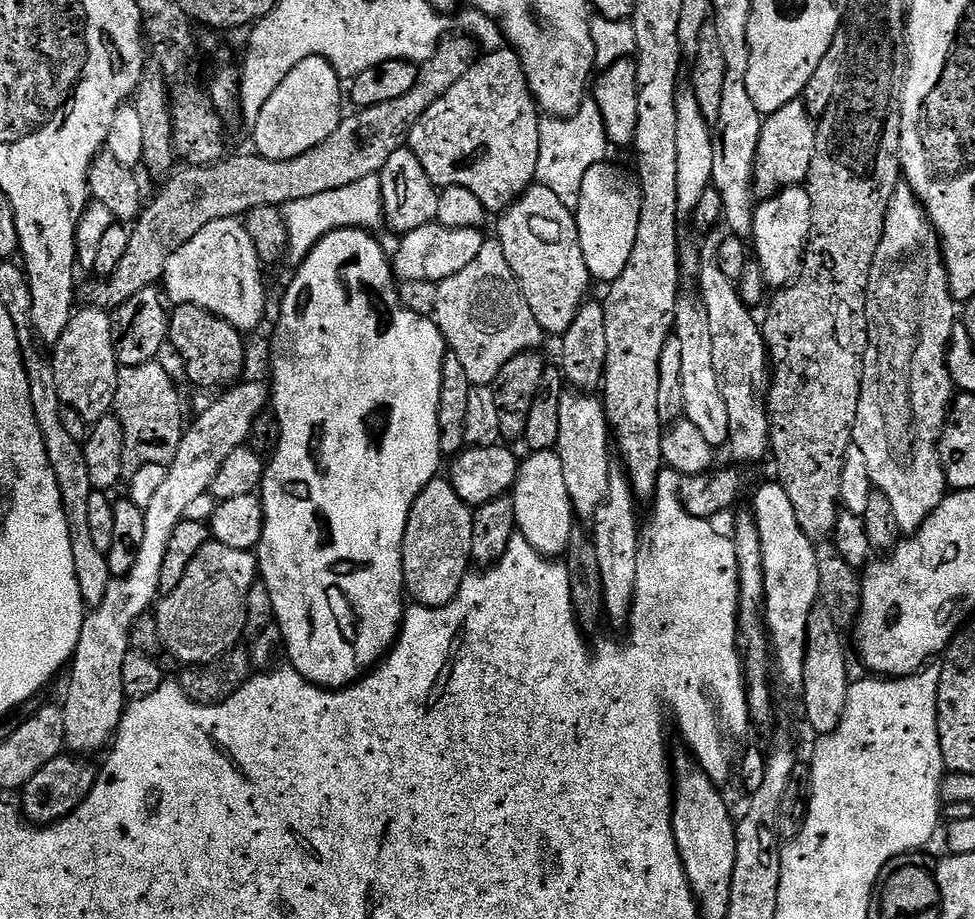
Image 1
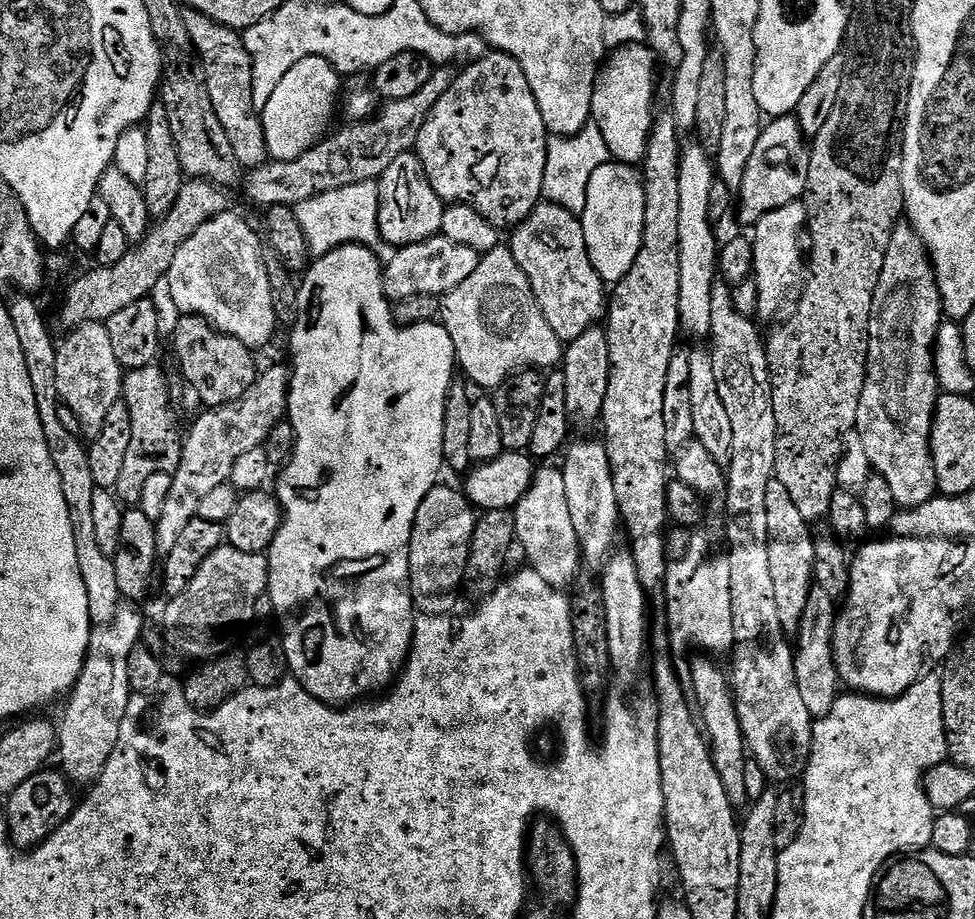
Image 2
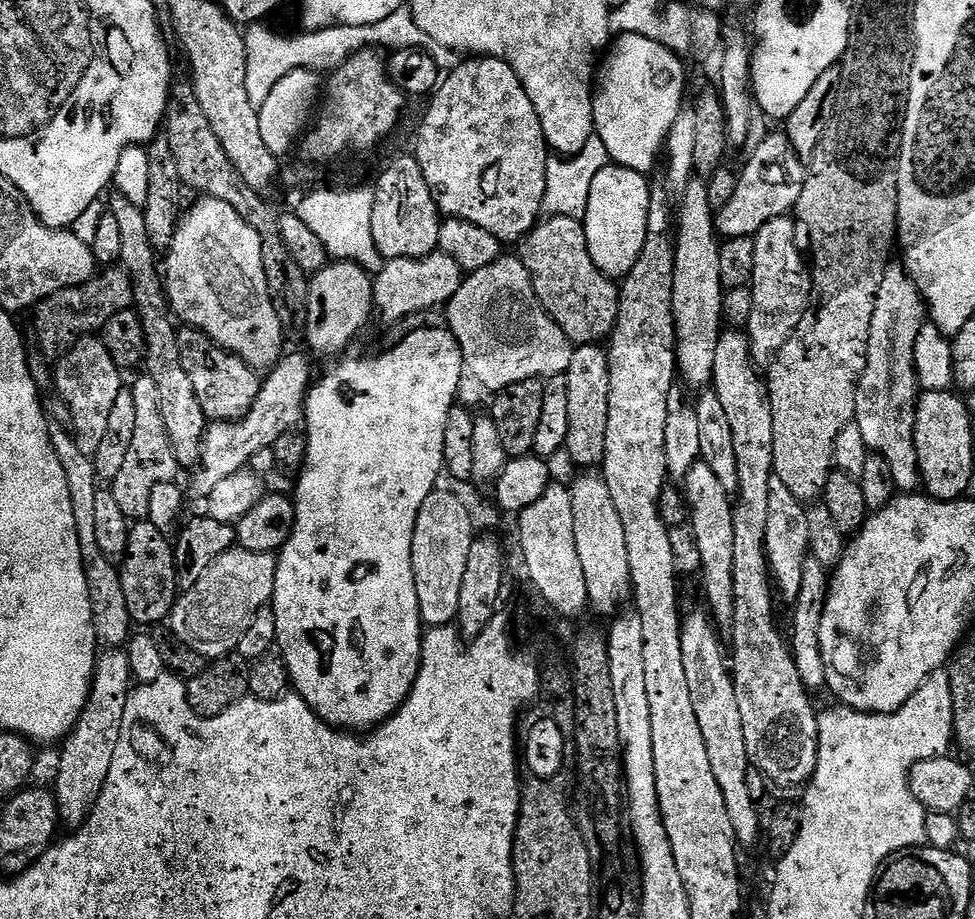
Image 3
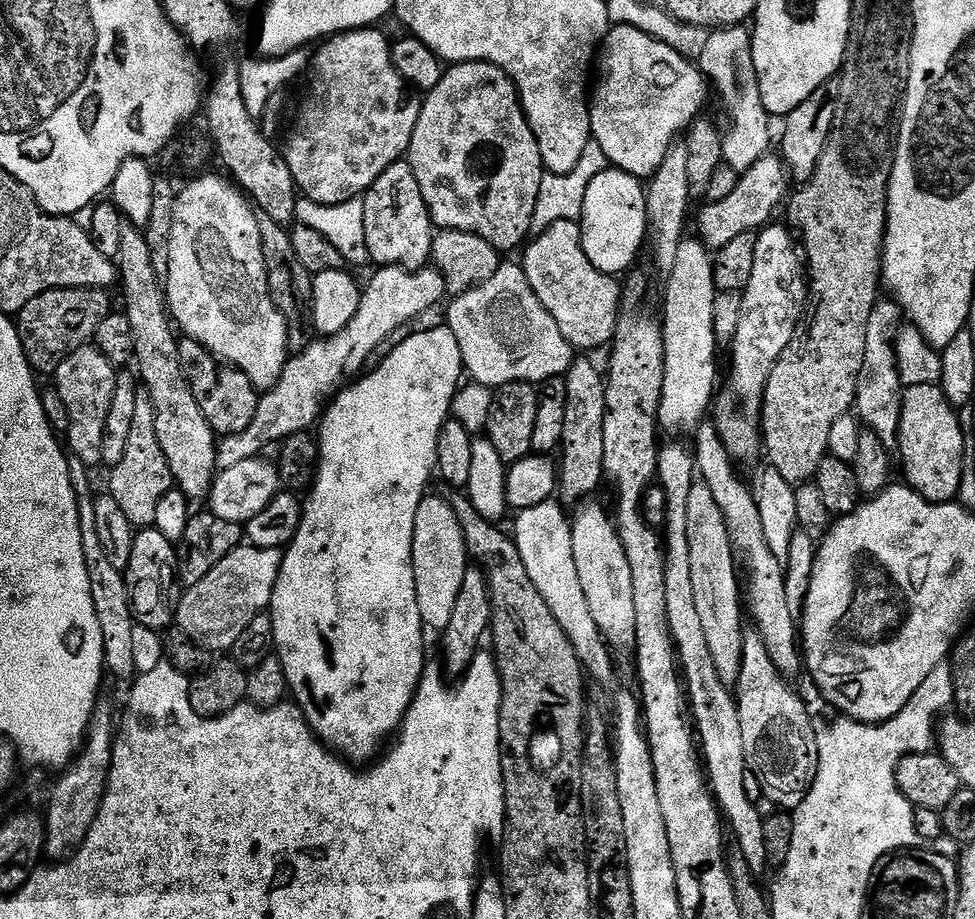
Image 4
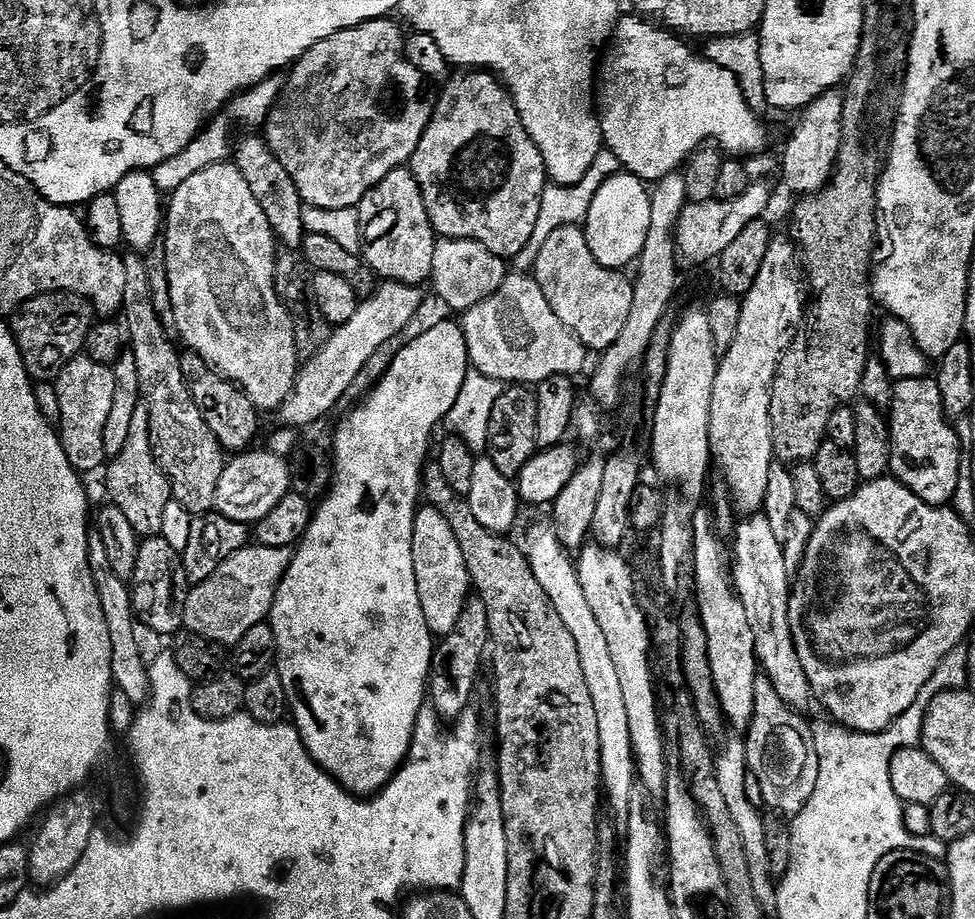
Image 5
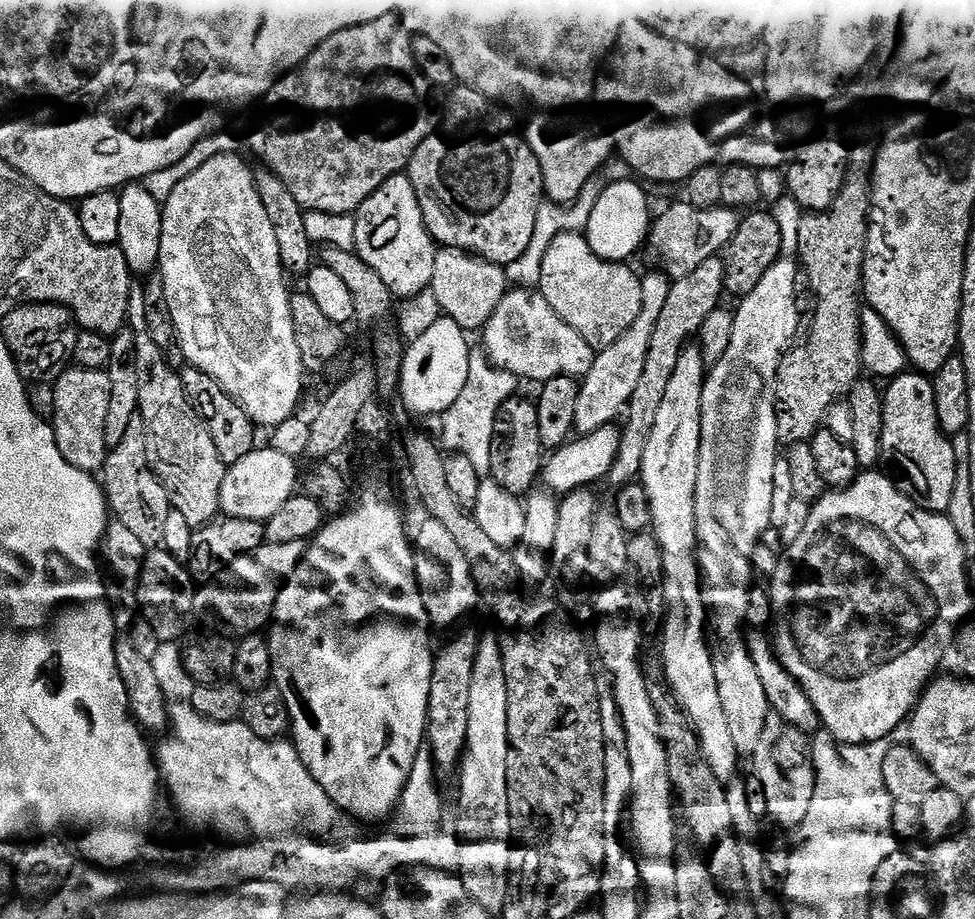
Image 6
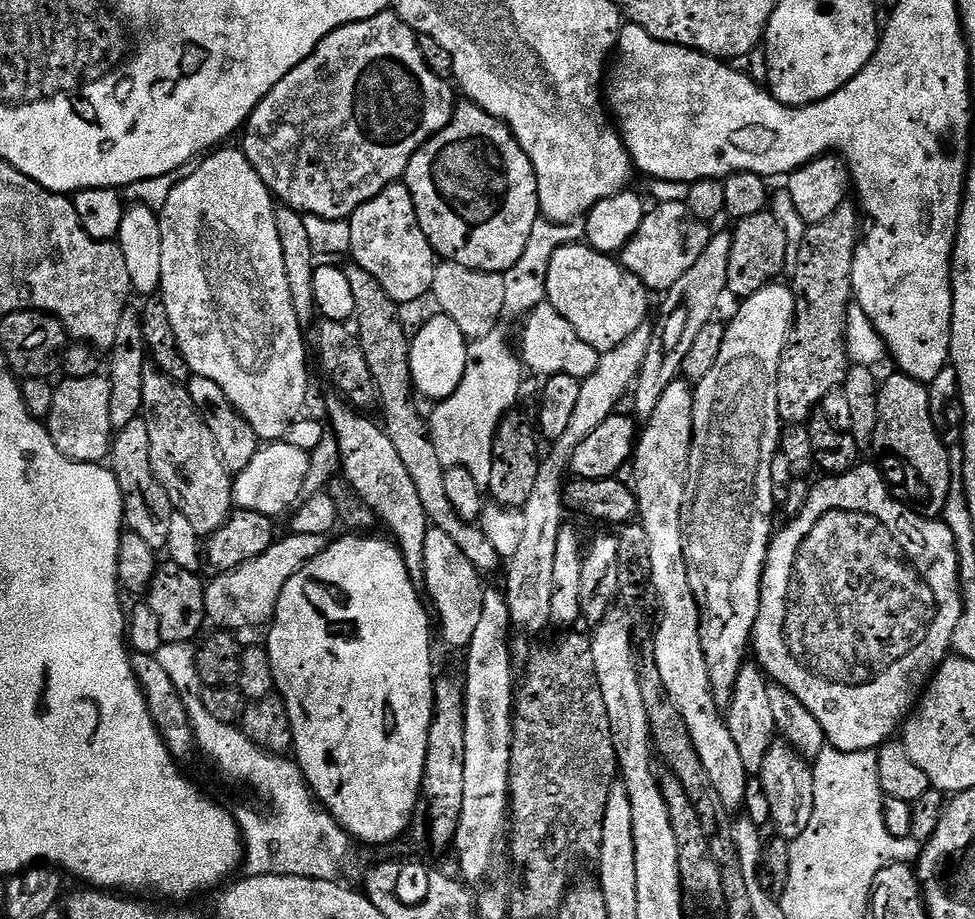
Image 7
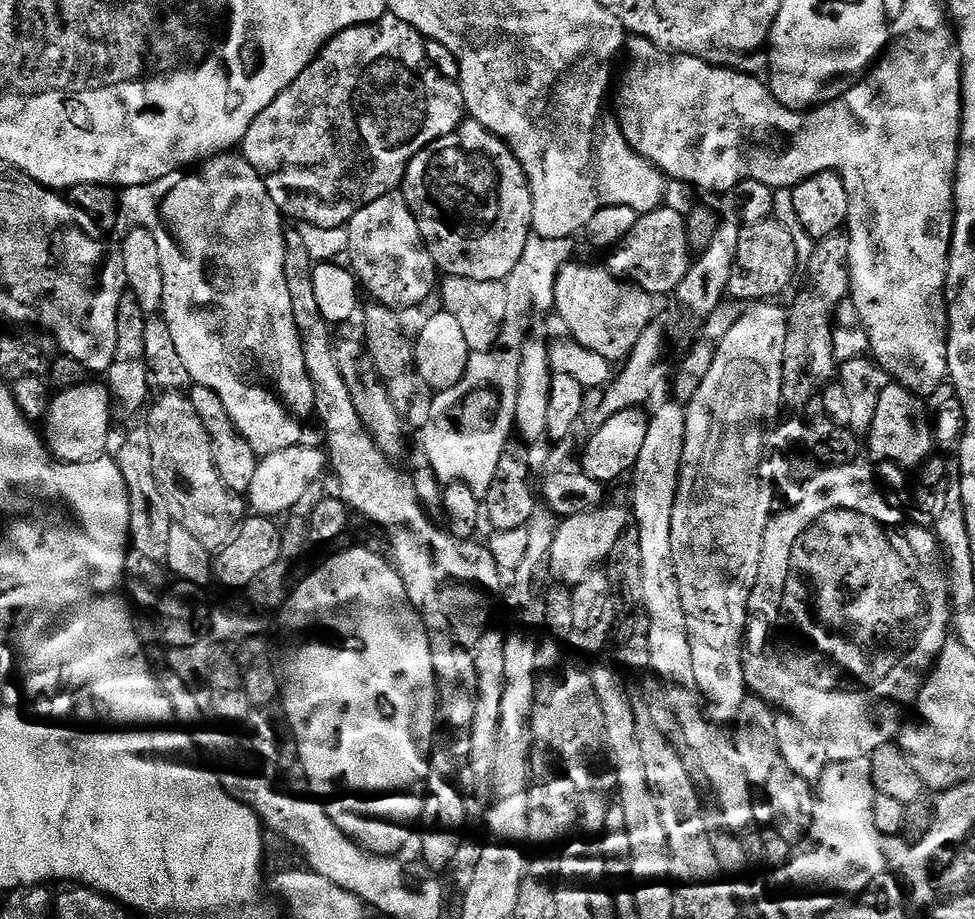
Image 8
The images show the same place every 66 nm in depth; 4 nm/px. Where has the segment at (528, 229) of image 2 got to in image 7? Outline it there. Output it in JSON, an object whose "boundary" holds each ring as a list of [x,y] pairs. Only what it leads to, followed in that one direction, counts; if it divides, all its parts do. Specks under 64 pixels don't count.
{"boundary":[[[584,242],[567,244],[559,248],[557,253],[554,254],[554,259],[550,262],[550,274],[546,274],[547,303],[552,304],[554,310],[558,310],[558,314],[562,314],[562,318],[566,318],[566,322],[570,322],[570,326],[574,326],[574,334],[578,334],[578,338],[582,338],[582,342],[586,342],[586,346],[594,346],[594,350],[601,354],[614,350],[614,346],[622,346],[622,342],[626,342],[626,338],[630,338],[630,334],[634,334],[634,330],[638,330],[638,326],[646,323],[649,319],[648,296],[650,297],[650,289],[641,280],[634,278],[634,274],[627,272],[620,265],[619,259],[613,258],[611,255],[603,252],[598,252],[595,248]]]}

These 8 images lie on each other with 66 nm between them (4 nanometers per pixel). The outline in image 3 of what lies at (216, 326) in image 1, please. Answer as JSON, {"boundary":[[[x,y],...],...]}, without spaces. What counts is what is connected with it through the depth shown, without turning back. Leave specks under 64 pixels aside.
{"boundary":[[[181,327],[176,337],[178,350],[182,354],[182,367],[190,374],[190,382],[194,382],[194,394],[198,394],[198,406],[202,406],[204,415],[212,422],[241,420],[250,406],[254,406],[254,398],[258,398],[261,373],[250,367],[238,354],[218,346],[197,328]]]}

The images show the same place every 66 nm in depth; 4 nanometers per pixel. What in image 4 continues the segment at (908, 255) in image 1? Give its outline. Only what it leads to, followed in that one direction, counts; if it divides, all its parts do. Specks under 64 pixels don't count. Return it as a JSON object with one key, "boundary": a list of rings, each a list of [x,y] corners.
{"boundary":[[[881,299],[870,314],[870,322],[866,330],[866,358],[862,362],[862,374],[856,387],[855,411],[869,432],[878,434],[882,442],[892,446],[900,435],[900,419],[902,418],[902,402],[904,401],[904,384],[900,380],[900,371],[896,365],[896,333],[902,324],[902,313],[899,304],[891,299]]]}

